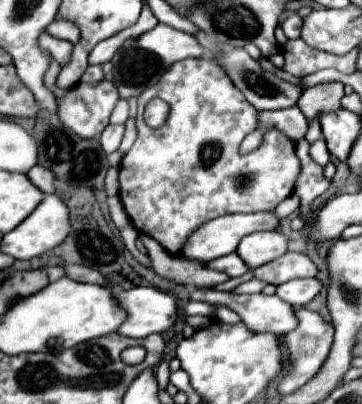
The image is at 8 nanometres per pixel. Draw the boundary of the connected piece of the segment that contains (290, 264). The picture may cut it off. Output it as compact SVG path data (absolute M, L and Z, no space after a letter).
M286 252L278 260L272 260L260 268L254 270L254 276L258 280L264 280L268 284L284 284L294 278L314 278L316 276L316 266L306 254L298 252Z

